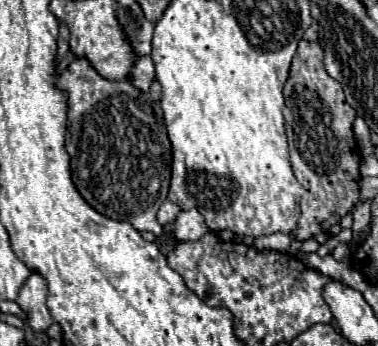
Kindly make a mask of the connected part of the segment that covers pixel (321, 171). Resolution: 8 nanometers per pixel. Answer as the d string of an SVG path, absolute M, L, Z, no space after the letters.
M301 40L297 54L291 62L291 74L285 82L285 130L287 140L291 148L291 168L297 178L297 182L303 186L303 200L301 200L301 218L297 222L297 228L291 232L297 240L313 238L321 232L327 232L331 226L335 226L357 202L359 202L359 164L361 156L357 150L357 142L353 138L353 120L355 110L345 102L343 90L339 82L335 82L323 68L323 50L319 50L317 42Z

